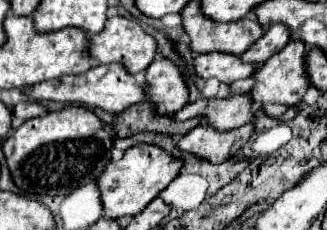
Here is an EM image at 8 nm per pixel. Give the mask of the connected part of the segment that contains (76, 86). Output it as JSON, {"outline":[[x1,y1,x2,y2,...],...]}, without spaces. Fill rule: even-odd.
{"outline":[[102,64,102,66,94,66,84,74,76,74,76,76,60,76,54,80,46,80,40,82,32,88,24,90,26,96,30,96,36,102,64,102,64,104,86,104,92,108,102,108,110,114,120,114,122,110,126,110,128,106,142,102,146,98,142,84,124,70,124,66,120,64]]}

